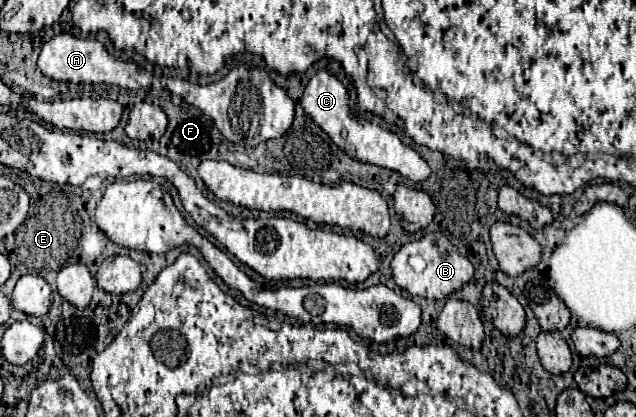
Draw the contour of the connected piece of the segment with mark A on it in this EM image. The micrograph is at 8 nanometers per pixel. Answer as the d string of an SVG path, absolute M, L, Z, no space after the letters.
M59 34L43 44L37 68L51 80L57 82L75 82L75 84L113 84L121 88L129 88L129 68L137 68L131 62L123 62L113 58L107 48L97 40L81 40L69 34Z

